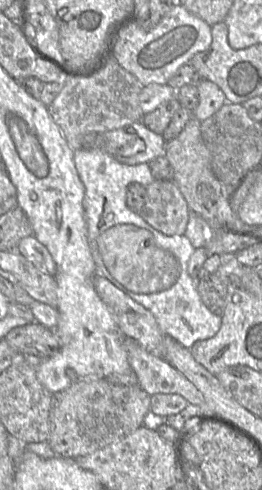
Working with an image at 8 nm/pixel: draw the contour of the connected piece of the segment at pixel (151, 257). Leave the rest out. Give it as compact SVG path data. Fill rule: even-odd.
M81 148L75 150L74 162L77 173L85 187L83 207L85 211L85 218L87 224L88 245L94 263L96 265L96 274L105 277L117 288L119 288L124 293L129 295L133 300L135 300L136 302L144 306L146 309L148 309L155 317L162 333L171 336L184 347L189 349L198 340L205 340L213 337L220 329L221 317L219 315L212 313L204 305L197 291L196 281L188 274L187 271L188 260L192 255L193 251L195 250L195 248L192 246L191 242L184 234L173 235L173 236L165 235L159 232L158 230L154 229L152 226L150 226L139 214L133 212L126 205L126 189L130 183L137 182L142 184L143 186L147 186L155 180L151 174L149 164L148 163L141 163L137 165L123 164L115 160L112 156L110 156L106 151L104 151L101 148Z

